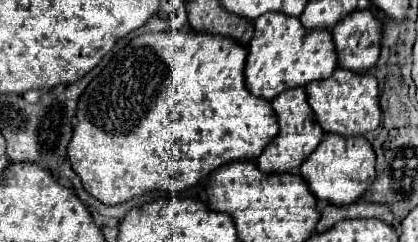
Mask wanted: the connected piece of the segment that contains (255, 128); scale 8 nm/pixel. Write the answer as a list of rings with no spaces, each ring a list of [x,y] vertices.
[[[158,31],[158,33],[144,33],[134,37],[122,51],[118,51],[112,61],[102,69],[102,73],[90,81],[90,85],[84,89],[78,111],[76,111],[76,127],[72,133],[72,141],[68,145],[68,157],[72,161],[74,171],[80,175],[84,189],[102,201],[104,205],[118,205],[132,197],[138,197],[152,189],[164,189],[164,191],[184,191],[186,187],[196,185],[202,177],[206,177],[210,171],[226,165],[228,161],[254,161],[262,149],[278,135],[278,119],[276,113],[264,97],[254,97],[244,83],[244,61],[246,61],[246,47],[238,45],[238,41],[230,41],[230,37],[214,37],[212,33],[194,33],[188,31]]]

